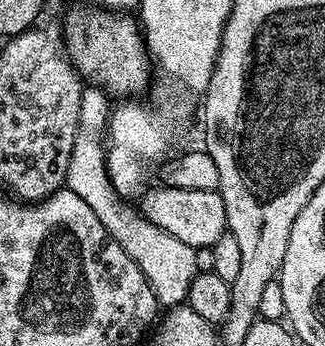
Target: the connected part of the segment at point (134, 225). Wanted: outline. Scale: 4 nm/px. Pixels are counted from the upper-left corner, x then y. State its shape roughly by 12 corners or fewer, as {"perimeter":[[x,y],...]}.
{"perimeter":[[82,89],[64,189],[139,264],[158,307],[186,301],[198,247],[118,195],[105,168],[110,95]]}

